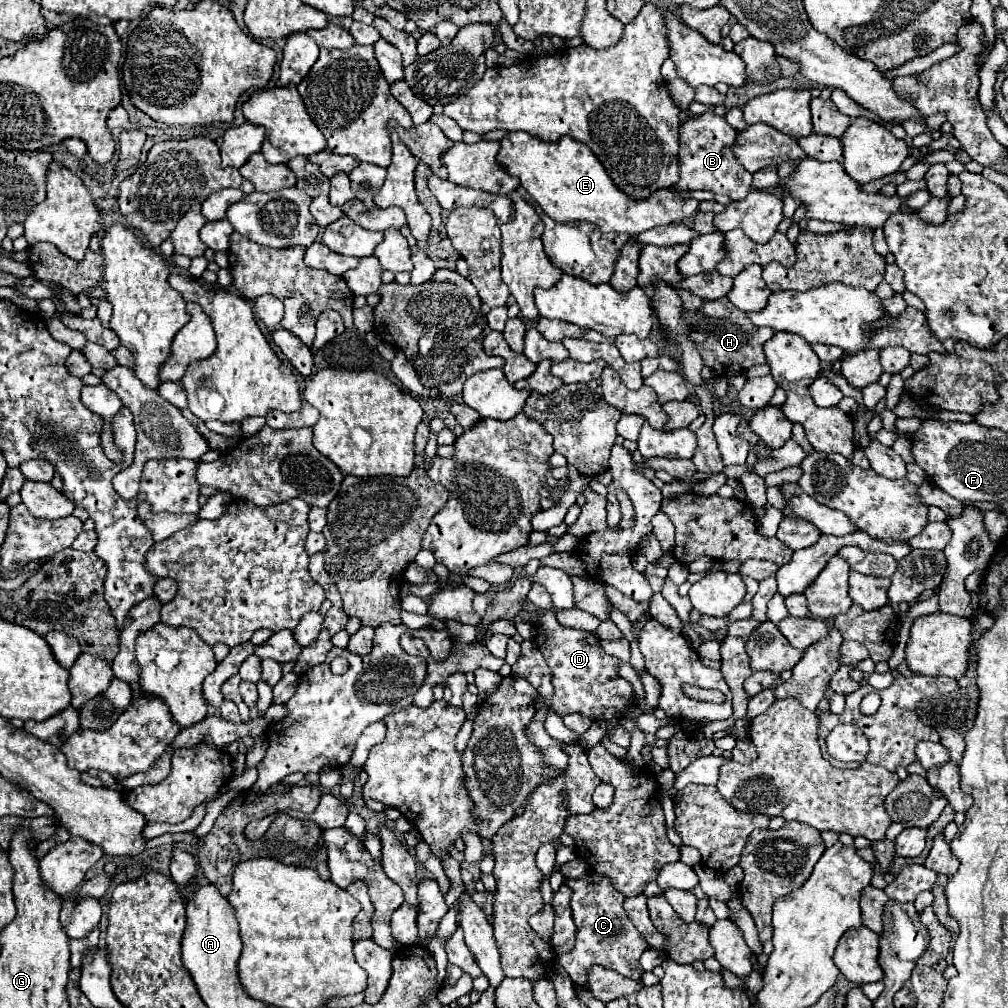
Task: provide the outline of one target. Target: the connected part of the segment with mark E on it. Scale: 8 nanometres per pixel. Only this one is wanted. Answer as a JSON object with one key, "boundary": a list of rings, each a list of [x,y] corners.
{"boundary":[[[514,131],[508,133],[500,143],[502,147],[498,151],[498,163],[502,163],[510,175],[518,175],[522,187],[532,195],[536,205],[540,205],[542,211],[558,223],[588,221],[598,225],[602,233],[638,235],[660,225],[690,219],[700,205],[700,201],[682,197],[682,193],[676,189],[660,189],[658,193],[646,197],[646,201],[626,197],[622,189],[614,187],[614,181],[610,181],[610,175],[594,153],[572,137],[562,137],[548,143],[538,137],[530,137],[530,133]]]}

